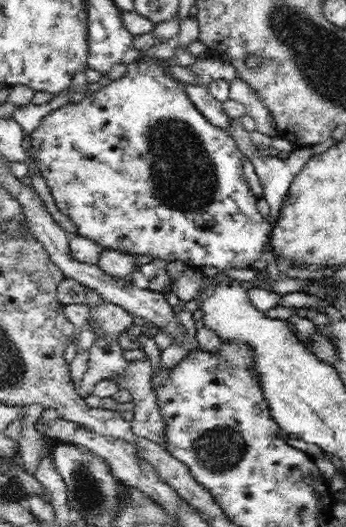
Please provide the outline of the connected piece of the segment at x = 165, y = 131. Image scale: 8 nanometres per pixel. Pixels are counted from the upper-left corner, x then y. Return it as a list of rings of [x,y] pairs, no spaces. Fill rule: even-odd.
[[[143,55],[144,66],[132,65],[116,81],[102,87],[93,94],[88,94],[82,103],[69,103],[50,113],[42,120],[41,126],[33,131],[31,145],[39,157],[39,169],[46,179],[59,210],[68,215],[77,227],[77,234],[88,237],[106,250],[116,250],[136,255],[147,254],[153,258],[166,258],[168,261],[182,261],[186,266],[215,266],[218,270],[226,267],[248,267],[253,261],[263,256],[266,235],[271,231],[270,225],[259,212],[259,199],[252,193],[245,172],[245,153],[240,151],[234,137],[220,128],[214,127],[204,117],[200,109],[190,100],[190,90],[176,79],[171,68],[164,67],[162,61],[154,56]]]

